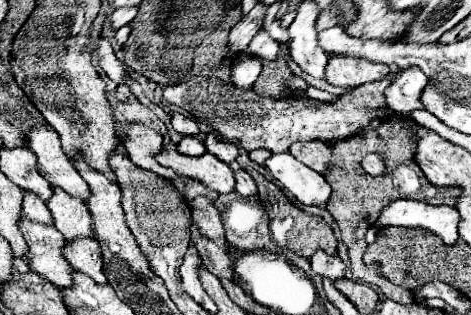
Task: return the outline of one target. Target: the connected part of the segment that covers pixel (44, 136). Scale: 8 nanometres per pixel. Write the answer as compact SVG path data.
M39 126L29 132L29 148L35 152L39 172L51 186L65 190L69 196L87 200L91 196L89 184L79 176L71 160L61 150L61 140L51 126Z

